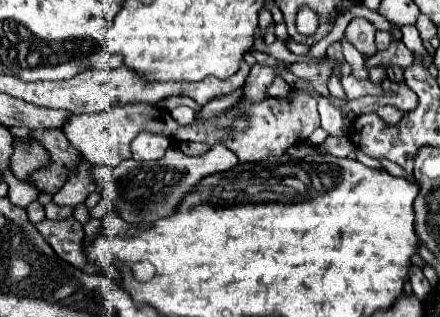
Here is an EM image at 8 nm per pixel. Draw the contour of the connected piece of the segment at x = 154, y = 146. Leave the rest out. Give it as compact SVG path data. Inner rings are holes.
M141 132L137 138L131 142L131 152L133 160L137 162L149 162L149 160L159 160L171 146L169 138L153 132Z

